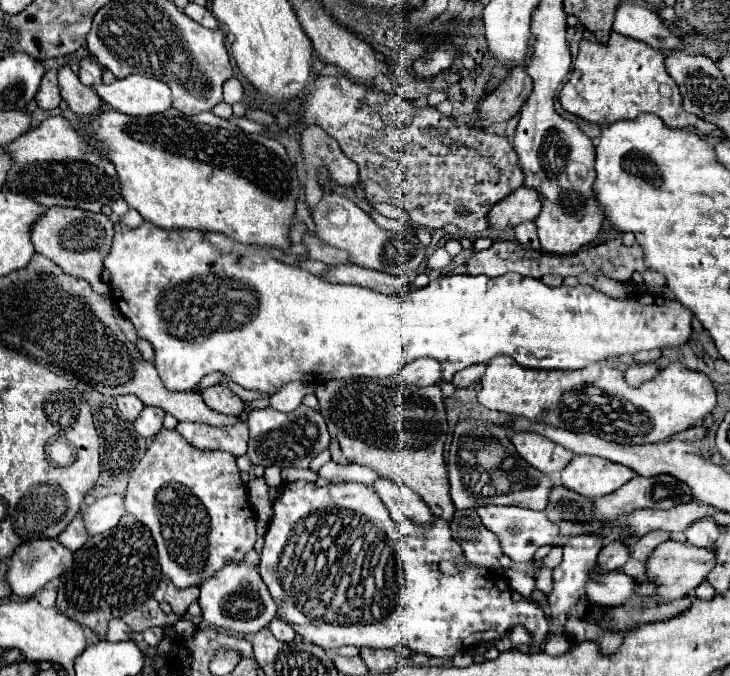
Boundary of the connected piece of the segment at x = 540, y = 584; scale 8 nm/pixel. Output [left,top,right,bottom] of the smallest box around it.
[535,567,553,593]

